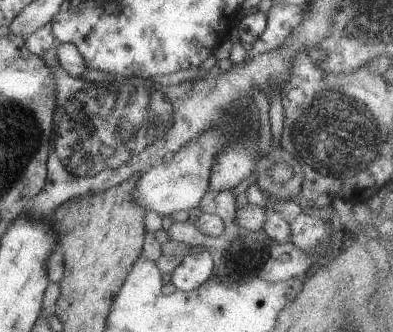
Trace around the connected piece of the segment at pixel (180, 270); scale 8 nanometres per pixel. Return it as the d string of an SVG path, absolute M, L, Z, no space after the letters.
M207 251L188 253L170 272L170 281L177 291L189 292L201 286L212 273L213 261Z

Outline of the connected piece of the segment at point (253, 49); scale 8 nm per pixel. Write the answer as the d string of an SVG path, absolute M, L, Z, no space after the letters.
M272 4L267 10L266 27L262 35L250 45L246 56L250 59L255 55L266 53L280 47L304 15L308 4Z

